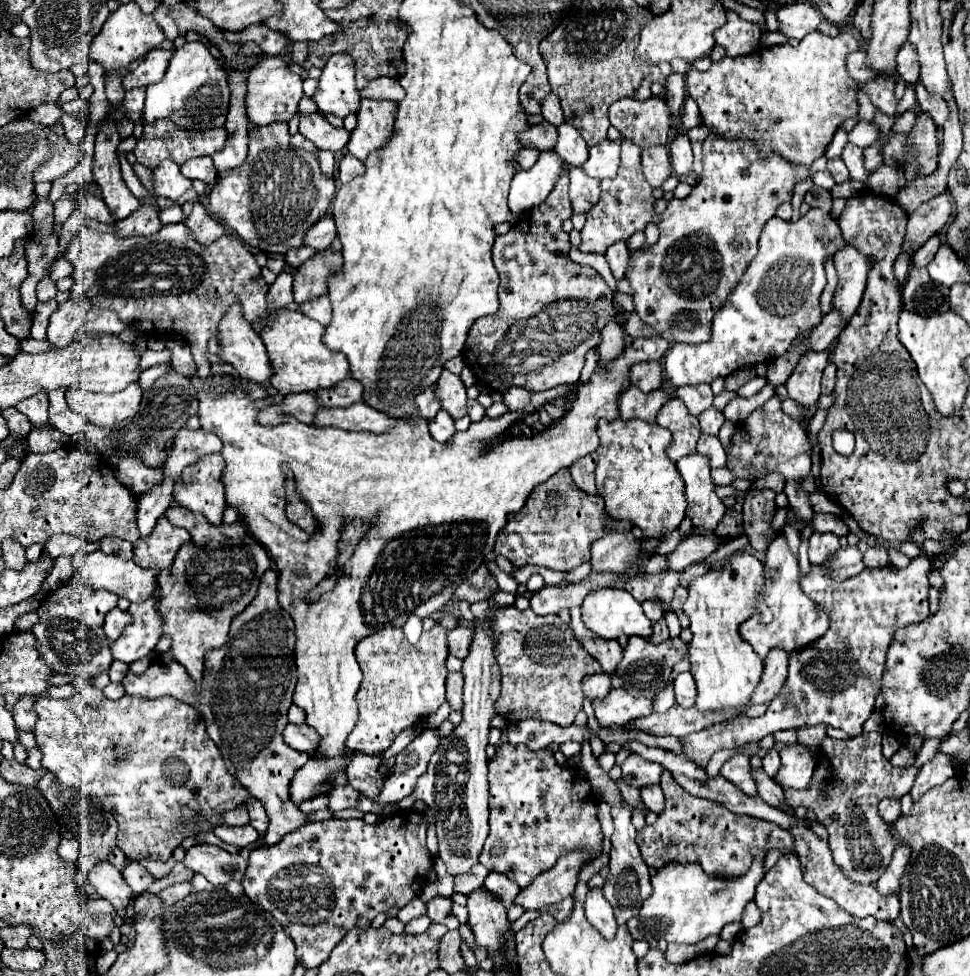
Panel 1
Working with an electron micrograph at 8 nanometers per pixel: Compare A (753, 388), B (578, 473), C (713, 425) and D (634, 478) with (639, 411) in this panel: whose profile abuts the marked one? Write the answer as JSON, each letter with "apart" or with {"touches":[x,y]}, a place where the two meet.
{"A":"apart","B":"apart","C":"apart","D":{"touches":[637,418]}}

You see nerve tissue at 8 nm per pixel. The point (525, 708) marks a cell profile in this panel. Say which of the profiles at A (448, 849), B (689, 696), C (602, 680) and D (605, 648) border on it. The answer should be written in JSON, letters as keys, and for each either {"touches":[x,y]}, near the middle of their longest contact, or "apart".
{"A":{"touches":[498,664]},"B":"apart","C":{"touches":[583,678]},"D":{"touches":[585,649]}}

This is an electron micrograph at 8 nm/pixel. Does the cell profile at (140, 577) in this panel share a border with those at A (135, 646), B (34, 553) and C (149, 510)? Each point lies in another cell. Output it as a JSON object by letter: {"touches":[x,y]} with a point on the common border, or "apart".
{"A":{"touches":[142,601]},"B":"apart","C":"apart"}

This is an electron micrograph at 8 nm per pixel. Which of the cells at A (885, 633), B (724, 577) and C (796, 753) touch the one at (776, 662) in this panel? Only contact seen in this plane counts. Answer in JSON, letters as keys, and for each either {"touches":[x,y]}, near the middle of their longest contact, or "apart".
{"A":{"touches":[785,680]},"B":{"touches":[759,681]},"C":"apart"}

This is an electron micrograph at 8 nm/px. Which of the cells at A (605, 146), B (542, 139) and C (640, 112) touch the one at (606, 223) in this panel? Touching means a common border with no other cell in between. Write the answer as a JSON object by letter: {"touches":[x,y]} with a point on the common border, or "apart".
{"A":{"touches":[619,163]},"B":"apart","C":{"touches":[633,142]}}

